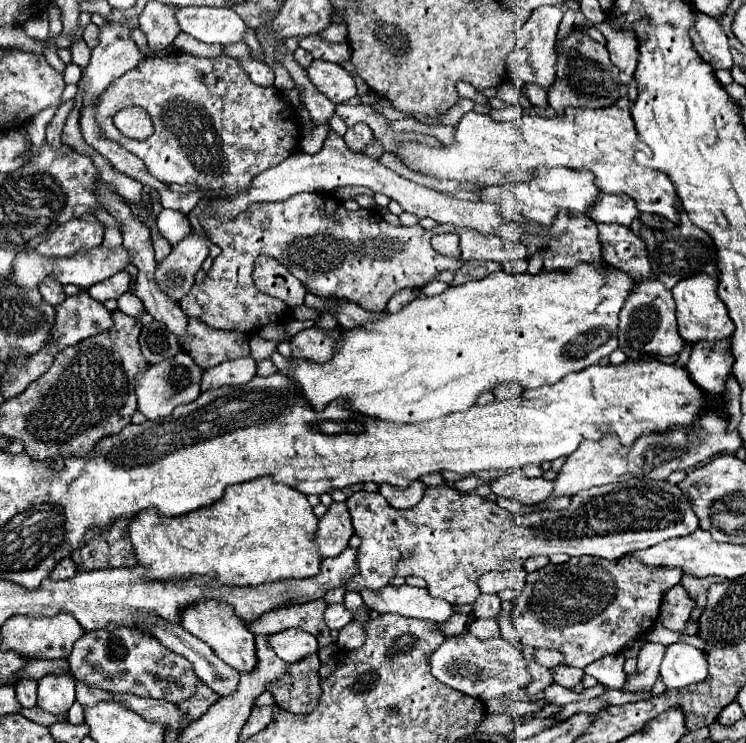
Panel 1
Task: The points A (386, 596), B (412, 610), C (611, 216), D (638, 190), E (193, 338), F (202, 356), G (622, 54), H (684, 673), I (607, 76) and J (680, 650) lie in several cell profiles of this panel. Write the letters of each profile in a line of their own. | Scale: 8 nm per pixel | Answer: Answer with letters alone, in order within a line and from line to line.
A B
C
D
E F
G
H J
I

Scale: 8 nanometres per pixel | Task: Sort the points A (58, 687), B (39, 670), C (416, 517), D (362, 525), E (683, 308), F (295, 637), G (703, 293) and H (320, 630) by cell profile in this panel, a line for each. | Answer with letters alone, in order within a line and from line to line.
A
B
C D
E G
F
H

